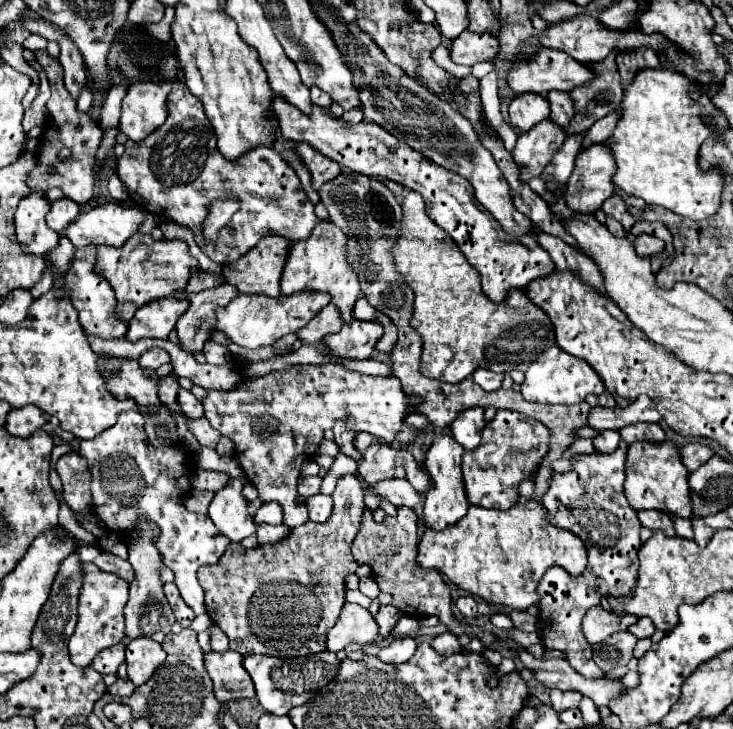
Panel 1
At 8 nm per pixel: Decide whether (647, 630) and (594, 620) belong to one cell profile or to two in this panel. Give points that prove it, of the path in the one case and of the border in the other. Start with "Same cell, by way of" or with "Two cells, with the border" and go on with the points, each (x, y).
Two cells, with the border (628, 630), (628, 628), (633, 623), (637, 622), (638, 618)

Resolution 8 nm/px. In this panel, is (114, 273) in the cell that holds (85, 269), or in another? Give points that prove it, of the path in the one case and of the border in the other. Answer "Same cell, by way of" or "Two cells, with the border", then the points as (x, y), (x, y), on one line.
Two cells, with the border (96, 246), (96, 272), (109, 281), (110, 286), (115, 292), (117, 317), (128, 322)

